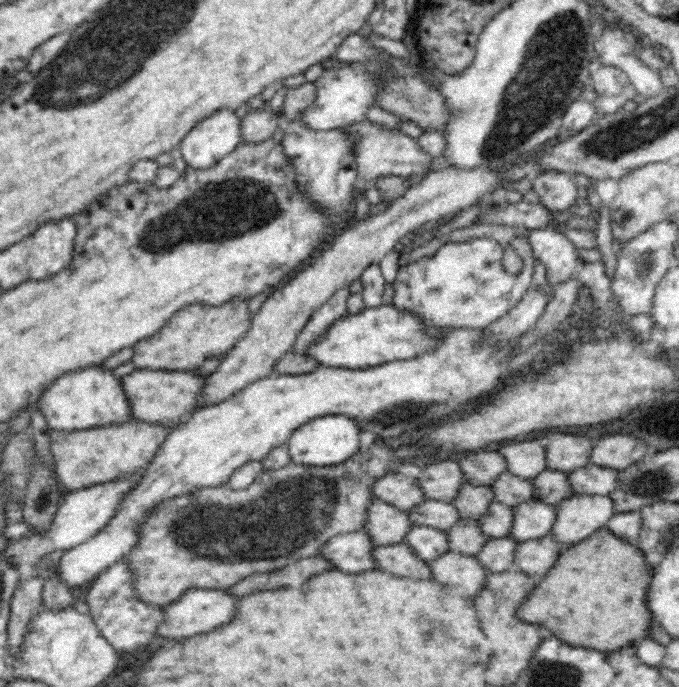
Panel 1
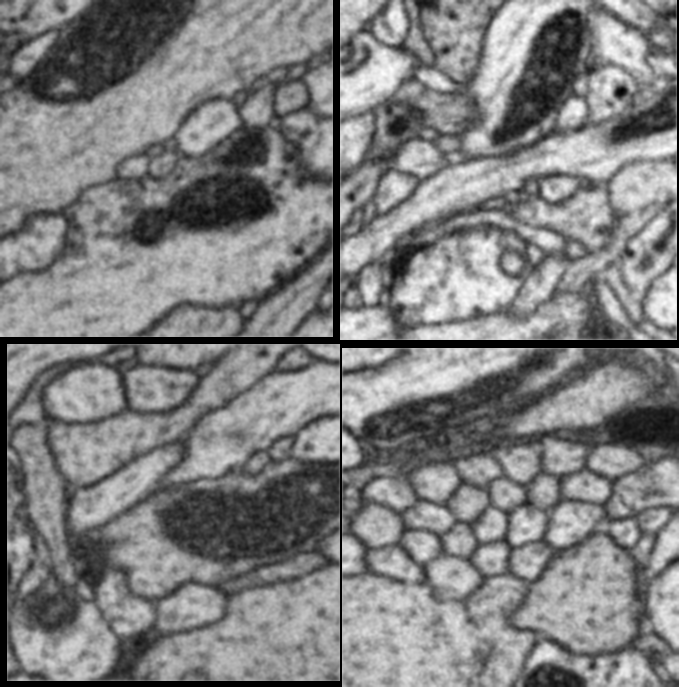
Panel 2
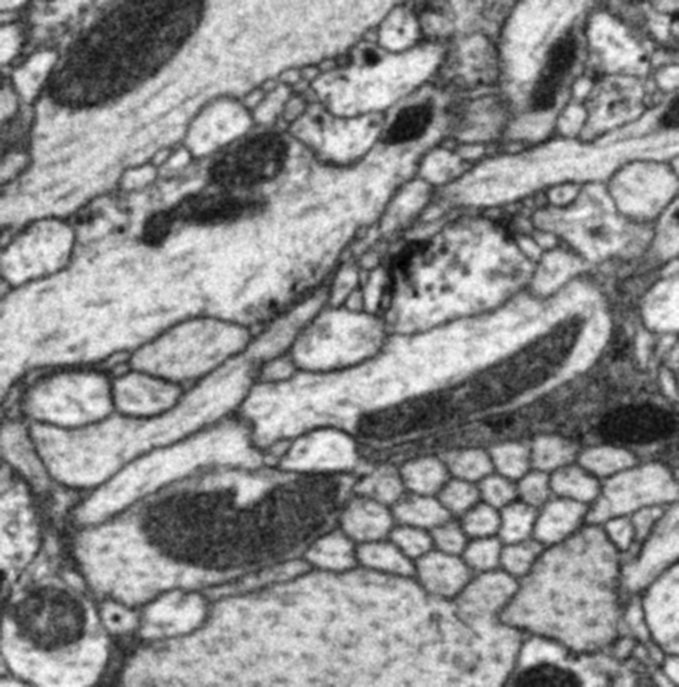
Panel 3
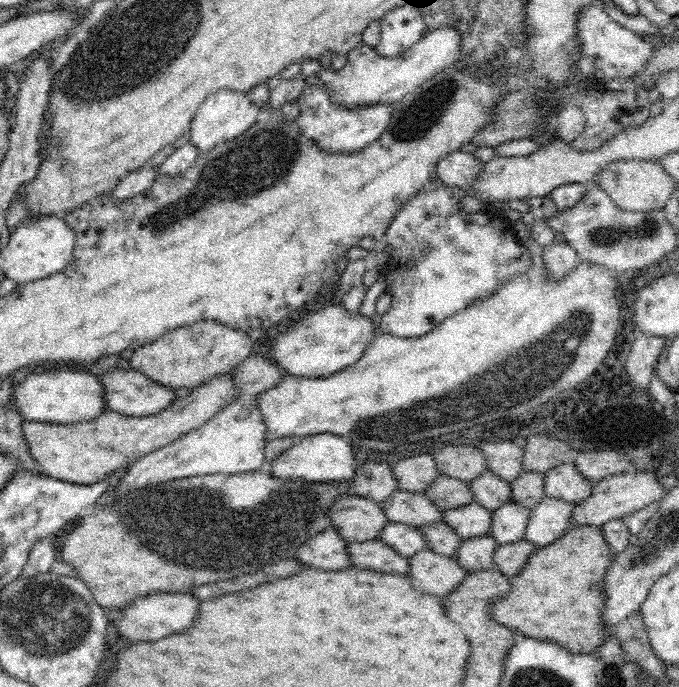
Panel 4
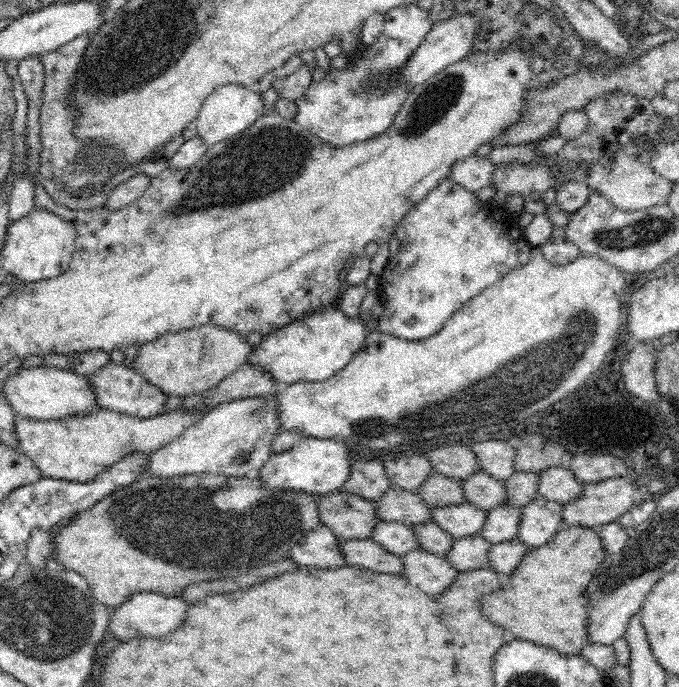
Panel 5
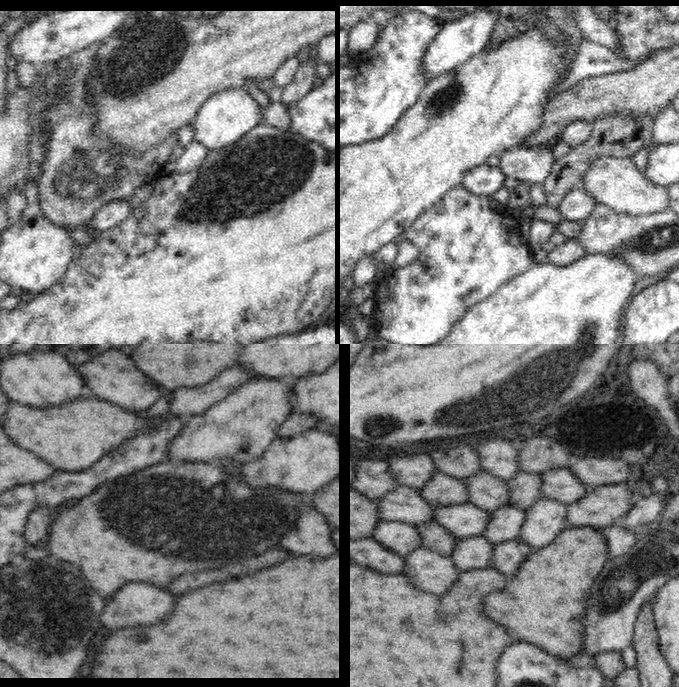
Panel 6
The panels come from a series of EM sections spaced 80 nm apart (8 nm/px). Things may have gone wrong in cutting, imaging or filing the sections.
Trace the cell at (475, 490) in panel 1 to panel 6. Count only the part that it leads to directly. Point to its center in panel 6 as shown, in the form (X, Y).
(442, 490)

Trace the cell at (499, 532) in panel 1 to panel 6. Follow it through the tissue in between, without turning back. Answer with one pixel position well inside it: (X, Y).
(464, 521)

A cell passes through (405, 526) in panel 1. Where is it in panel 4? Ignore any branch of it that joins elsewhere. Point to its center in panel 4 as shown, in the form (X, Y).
(358, 519)

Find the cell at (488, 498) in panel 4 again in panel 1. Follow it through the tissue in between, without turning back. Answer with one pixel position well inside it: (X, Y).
(510, 490)

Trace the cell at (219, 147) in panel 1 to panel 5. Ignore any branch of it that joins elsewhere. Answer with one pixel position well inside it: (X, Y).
(230, 110)

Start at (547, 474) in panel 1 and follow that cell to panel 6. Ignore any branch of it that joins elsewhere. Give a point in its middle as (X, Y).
(525, 489)

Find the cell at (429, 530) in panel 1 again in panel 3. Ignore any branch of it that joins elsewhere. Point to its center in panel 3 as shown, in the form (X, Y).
(414, 542)

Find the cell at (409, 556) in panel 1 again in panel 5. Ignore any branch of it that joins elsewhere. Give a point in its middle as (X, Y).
(363, 553)

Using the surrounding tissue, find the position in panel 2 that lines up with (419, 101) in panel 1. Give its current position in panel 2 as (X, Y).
(416, 97)

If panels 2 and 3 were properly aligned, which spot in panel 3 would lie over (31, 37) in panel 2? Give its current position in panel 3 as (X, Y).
(38, 44)

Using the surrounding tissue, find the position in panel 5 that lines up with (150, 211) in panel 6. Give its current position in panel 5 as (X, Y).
(155, 200)

